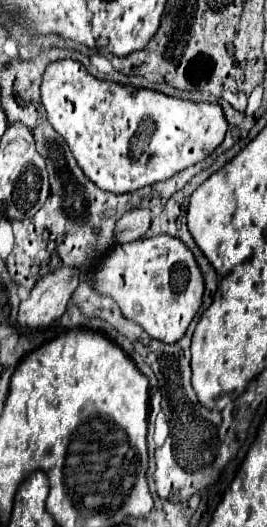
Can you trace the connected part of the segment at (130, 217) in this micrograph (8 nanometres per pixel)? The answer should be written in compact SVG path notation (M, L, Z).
M133 208L125 212L125 216L117 222L115 242L133 242L141 238L151 226L151 210L149 208Z

